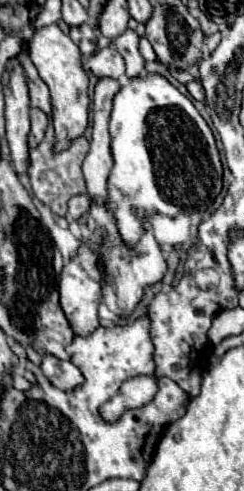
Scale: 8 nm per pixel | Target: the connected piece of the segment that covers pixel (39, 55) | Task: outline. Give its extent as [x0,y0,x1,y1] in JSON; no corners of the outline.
[29,24,89,152]

